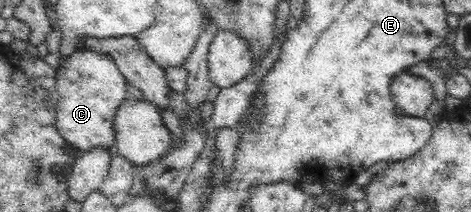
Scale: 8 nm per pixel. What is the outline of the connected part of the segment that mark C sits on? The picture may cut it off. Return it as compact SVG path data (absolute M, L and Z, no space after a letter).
M76 51L73 55L62 58L56 70L57 99L56 123L59 134L67 141L70 149L87 152L92 148L112 147L115 143L113 121L120 104L127 98L127 79L119 70L116 62L108 55L92 51Z

